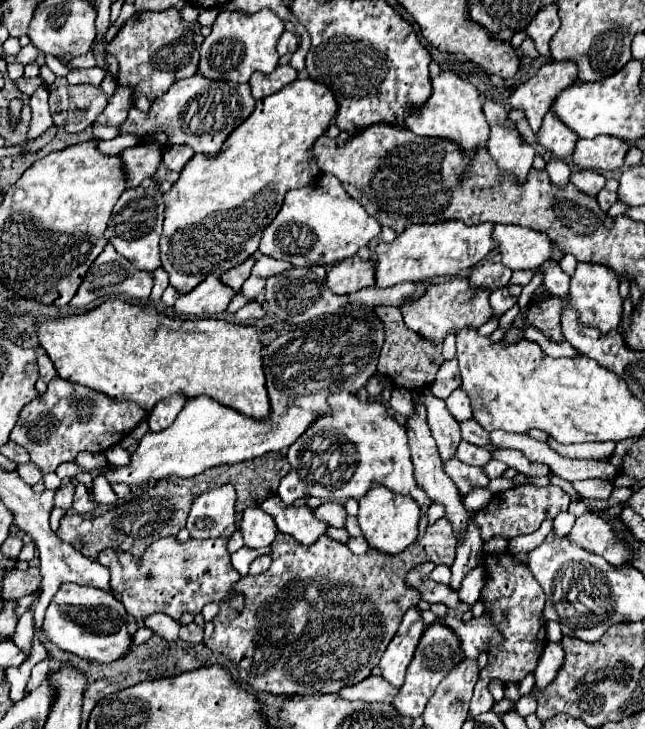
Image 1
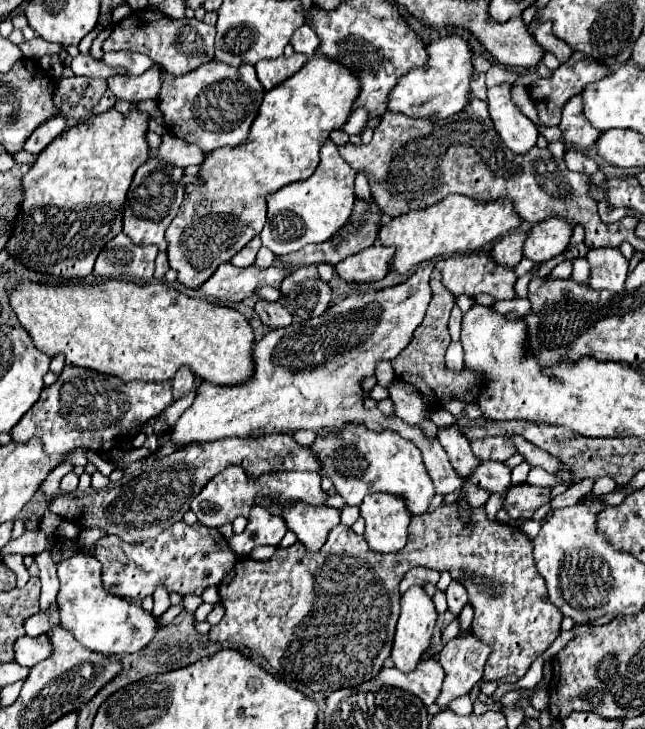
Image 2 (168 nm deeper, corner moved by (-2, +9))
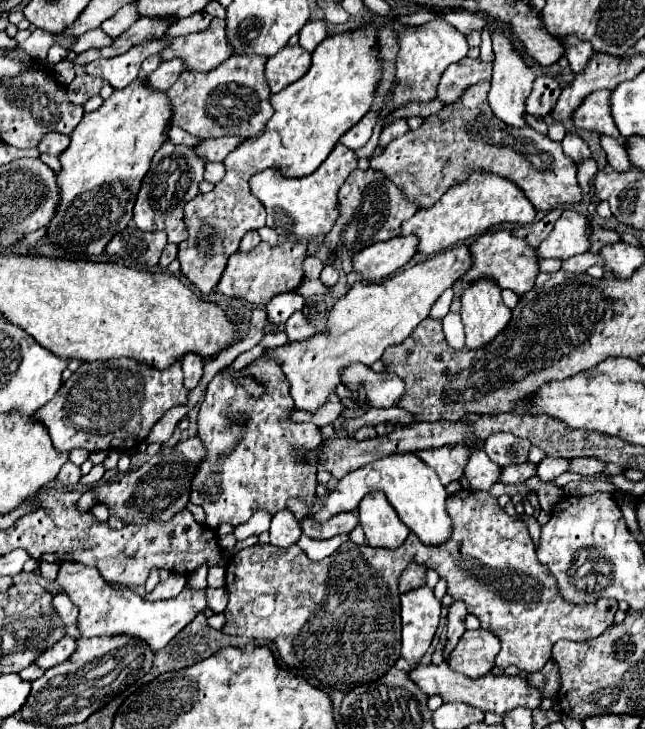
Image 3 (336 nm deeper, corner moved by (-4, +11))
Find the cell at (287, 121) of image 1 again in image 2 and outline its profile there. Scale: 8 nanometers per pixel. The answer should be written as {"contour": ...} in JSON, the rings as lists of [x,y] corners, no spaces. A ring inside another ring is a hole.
{"contour":[[[315,54],[297,74],[265,92],[259,114],[251,124],[249,138],[243,144],[217,148],[205,156],[197,174],[201,184],[185,184],[185,200],[167,228],[169,266],[179,274],[179,282],[183,286],[199,288],[221,262],[229,262],[239,250],[243,250],[255,236],[261,234],[267,218],[267,196],[295,180],[307,180],[315,172],[321,146],[329,138],[331,130],[337,130],[347,122],[355,98],[357,78],[353,78],[349,70],[341,70],[337,62],[329,62],[329,58],[323,54]]]}

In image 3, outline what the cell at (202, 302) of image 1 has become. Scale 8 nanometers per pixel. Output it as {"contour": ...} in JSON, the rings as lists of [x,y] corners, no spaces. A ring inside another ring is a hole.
{"contour":[[[287,240],[283,244],[257,244],[251,252],[235,252],[217,284],[217,292],[233,298],[265,306],[275,294],[293,292],[303,282],[303,260],[307,258],[307,242]]]}

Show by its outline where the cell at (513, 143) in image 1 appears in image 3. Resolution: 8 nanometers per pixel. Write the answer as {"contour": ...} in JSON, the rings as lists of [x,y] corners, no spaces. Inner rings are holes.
{"contour":[[[497,30],[491,34],[493,38],[493,52],[495,52],[495,60],[493,60],[493,80],[491,80],[491,92],[489,92],[489,104],[493,114],[503,120],[509,126],[515,128],[525,128],[527,122],[523,120],[525,116],[525,100],[533,88],[535,82],[535,70],[531,66],[527,66],[527,62],[523,60],[523,56],[515,50],[513,40],[507,32]]]}

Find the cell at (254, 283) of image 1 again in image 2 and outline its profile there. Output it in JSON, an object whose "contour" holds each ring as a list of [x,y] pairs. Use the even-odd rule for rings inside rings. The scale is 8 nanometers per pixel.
{"contour":[[[265,246],[259,250],[259,254],[257,254],[257,260],[255,260],[255,266],[259,268],[259,270],[265,270],[265,268],[269,268],[269,266],[273,266],[273,260],[275,260],[275,254],[271,252],[271,250],[267,250]]]}

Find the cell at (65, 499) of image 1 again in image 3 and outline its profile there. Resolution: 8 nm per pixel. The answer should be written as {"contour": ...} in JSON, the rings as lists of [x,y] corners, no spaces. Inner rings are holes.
{"contour":[[[65,462],[61,466],[61,472],[57,474],[57,480],[63,484],[63,486],[75,486],[81,478],[81,470],[73,464],[73,462]]]}

